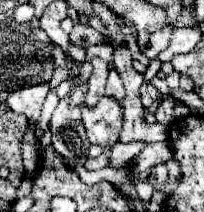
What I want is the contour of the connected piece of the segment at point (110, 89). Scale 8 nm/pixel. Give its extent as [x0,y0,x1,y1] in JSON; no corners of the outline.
[106,69,124,99]

